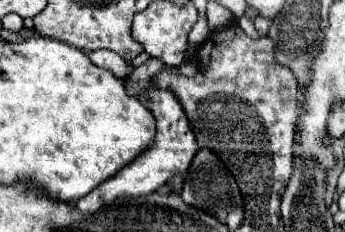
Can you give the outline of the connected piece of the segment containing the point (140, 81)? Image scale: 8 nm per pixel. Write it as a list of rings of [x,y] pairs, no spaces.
[[[151,58],[143,66],[135,68],[131,72],[127,84],[125,84],[129,96],[137,96],[139,90],[141,90],[141,92],[147,92],[147,96],[153,102],[151,104],[151,112],[153,112],[153,116],[157,120],[157,140],[155,140],[155,144],[147,152],[143,152],[143,156],[139,156],[139,160],[133,160],[133,164],[123,168],[123,172],[119,172],[119,176],[113,176],[111,180],[107,180],[107,184],[99,184],[99,188],[91,190],[87,196],[83,196],[83,200],[77,200],[75,202],[77,210],[81,210],[85,214],[93,214],[93,212],[101,210],[103,206],[111,204],[115,198],[121,198],[121,196],[131,196],[131,198],[147,196],[147,194],[159,190],[161,186],[165,186],[169,176],[173,176],[177,172],[185,172],[189,168],[191,158],[195,156],[199,146],[195,142],[195,136],[193,136],[193,132],[189,128],[189,120],[187,120],[179,100],[171,92],[167,92],[167,90],[153,90],[151,88],[151,78],[161,68],[163,68],[163,62]]]

